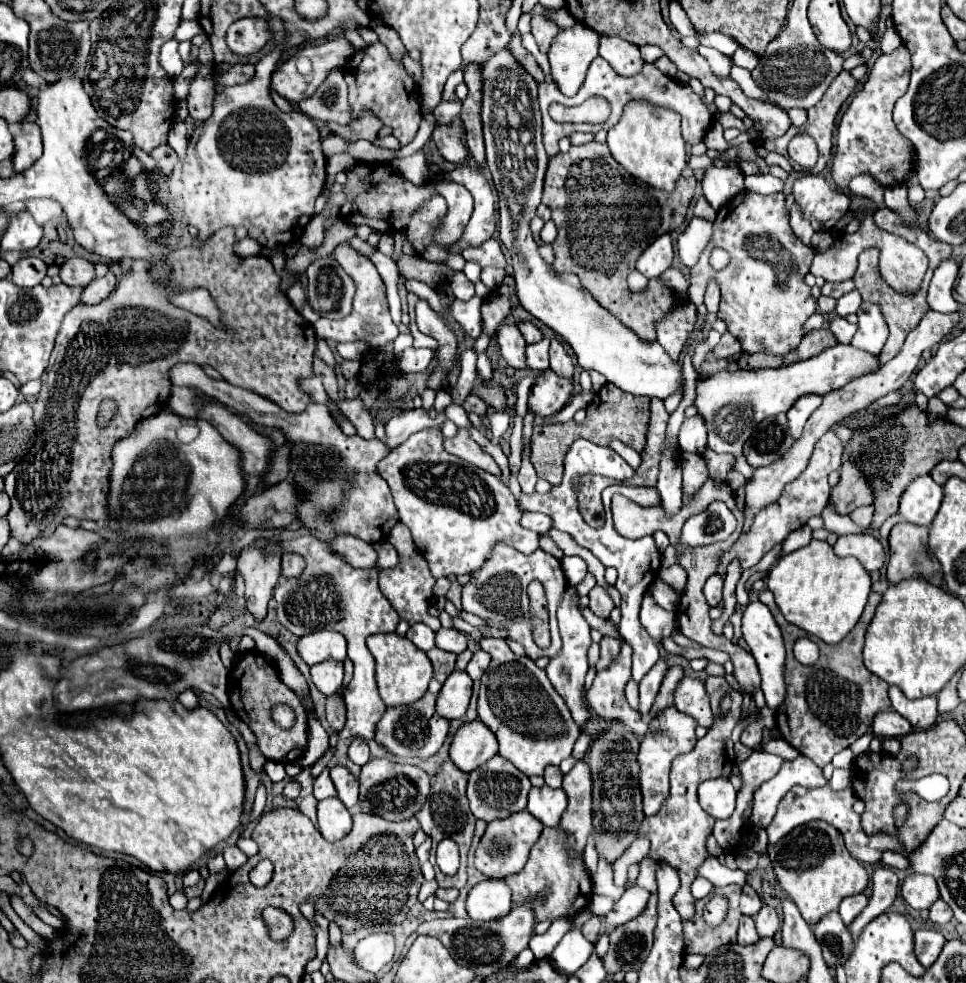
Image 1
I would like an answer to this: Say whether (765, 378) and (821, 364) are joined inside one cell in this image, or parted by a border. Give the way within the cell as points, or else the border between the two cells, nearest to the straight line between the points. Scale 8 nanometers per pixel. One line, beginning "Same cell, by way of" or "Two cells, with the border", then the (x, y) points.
Same cell, by way of (793, 373)

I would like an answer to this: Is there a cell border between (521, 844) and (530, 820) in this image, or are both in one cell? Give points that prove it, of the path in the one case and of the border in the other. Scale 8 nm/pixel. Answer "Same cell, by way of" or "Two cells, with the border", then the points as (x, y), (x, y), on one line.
Same cell, by way of (519, 843), (521, 836)

